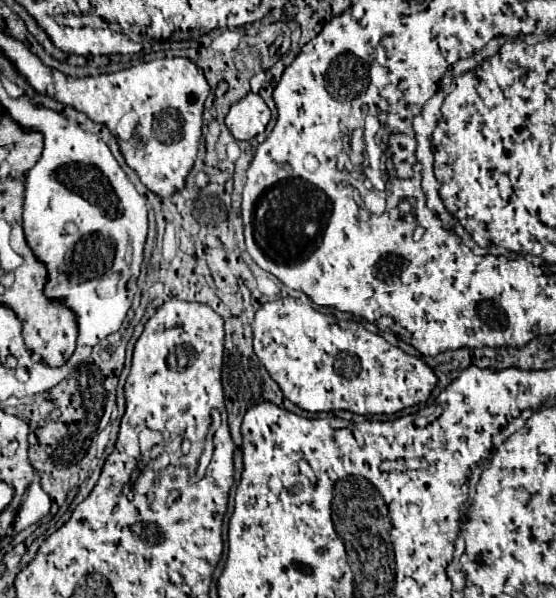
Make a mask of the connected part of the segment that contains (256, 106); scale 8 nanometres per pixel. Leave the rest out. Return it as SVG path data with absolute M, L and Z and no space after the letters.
M249 93L247 97L231 105L225 117L225 125L235 139L249 141L265 131L269 119L271 119L271 111L265 105L265 101L257 93Z

